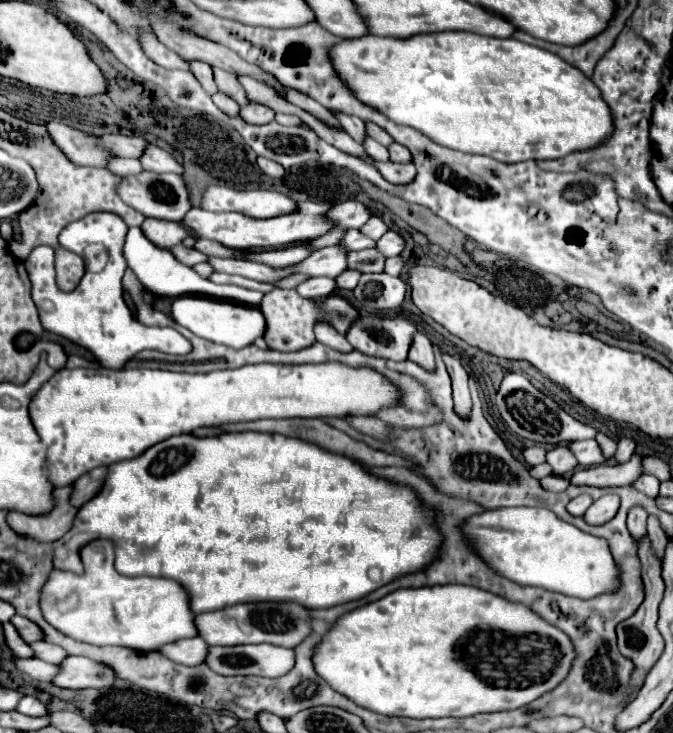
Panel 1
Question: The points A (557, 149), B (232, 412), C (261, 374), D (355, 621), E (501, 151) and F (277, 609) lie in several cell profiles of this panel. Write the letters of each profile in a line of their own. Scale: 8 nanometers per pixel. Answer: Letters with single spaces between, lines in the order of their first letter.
A E
B C
D
F

